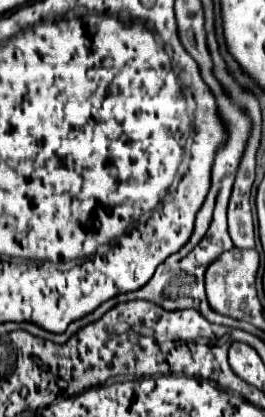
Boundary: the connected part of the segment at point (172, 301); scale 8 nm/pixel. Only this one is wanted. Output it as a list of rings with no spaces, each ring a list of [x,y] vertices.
[[[166,260],[166,262],[162,262],[160,266],[158,266],[158,270],[156,270],[156,274],[154,274],[154,278],[144,286],[144,288],[140,288],[140,290],[136,290],[136,292],[126,292],[126,294],[120,294],[120,296],[116,296],[116,298],[112,298],[112,300],[108,300],[108,302],[104,302],[100,308],[96,308],[92,314],[88,314],[88,316],[84,316],[84,318],[80,318],[80,320],[76,320],[76,322],[72,322],[70,326],[68,326],[68,332],[64,332],[64,334],[50,334],[50,332],[44,332],[42,328],[38,328],[38,326],[34,326],[30,332],[34,334],[34,336],[38,336],[38,338],[44,338],[44,340],[50,340],[50,342],[54,342],[54,344],[64,344],[64,342],[68,342],[70,340],[70,336],[72,334],[76,334],[80,328],[84,328],[84,326],[88,326],[90,322],[96,322],[98,318],[102,318],[110,308],[114,308],[116,304],[120,304],[120,302],[128,302],[128,300],[146,300],[146,302],[152,302],[152,304],[158,304],[158,306],[162,306],[164,310],[184,310],[184,308],[196,308],[208,322],[214,322],[214,324],[222,324],[222,326],[230,326],[230,328],[242,328],[244,330],[244,326],[248,326],[246,322],[238,322],[238,320],[232,320],[232,318],[226,318],[226,316],[220,316],[220,314],[216,314],[210,306],[208,306],[208,300],[206,300],[206,294],[204,294],[204,272],[206,270],[186,270],[186,268],[180,268],[180,260],[176,262],[176,260],[172,260],[172,264],[170,264],[170,260]]]

